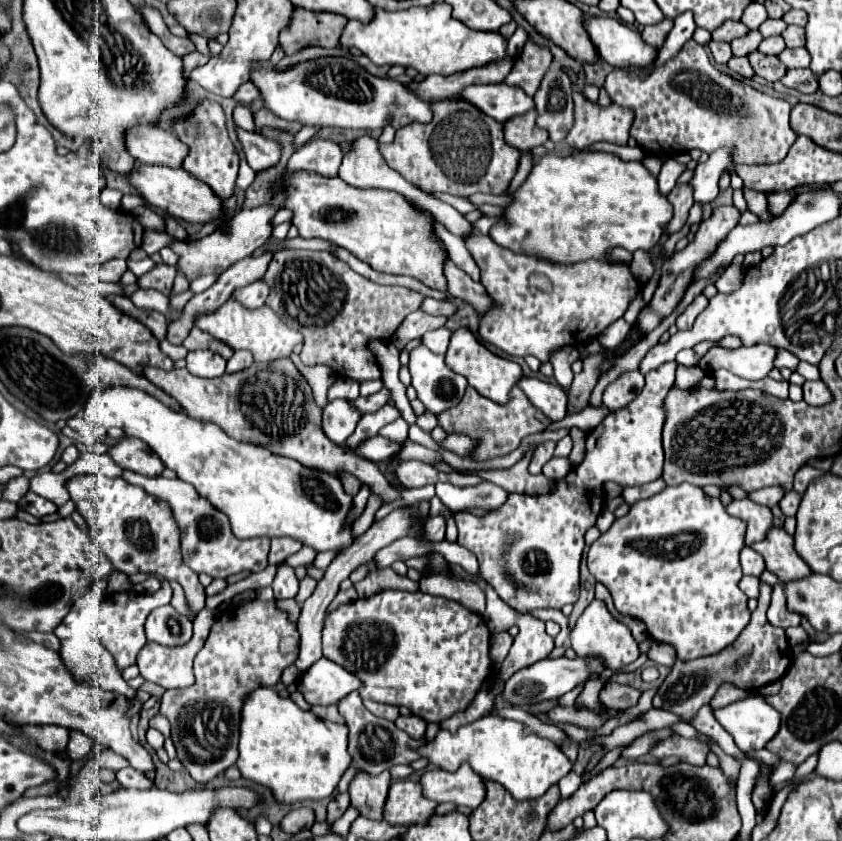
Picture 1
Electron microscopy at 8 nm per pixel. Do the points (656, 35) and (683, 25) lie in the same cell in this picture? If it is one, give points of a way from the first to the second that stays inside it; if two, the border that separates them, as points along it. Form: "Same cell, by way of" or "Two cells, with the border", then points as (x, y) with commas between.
Two cells, with the border (658, 49), (661, 49), (664, 46), (664, 43), (666, 42), (666, 37), (669, 35), (669, 32), (672, 28), (672, 21)

